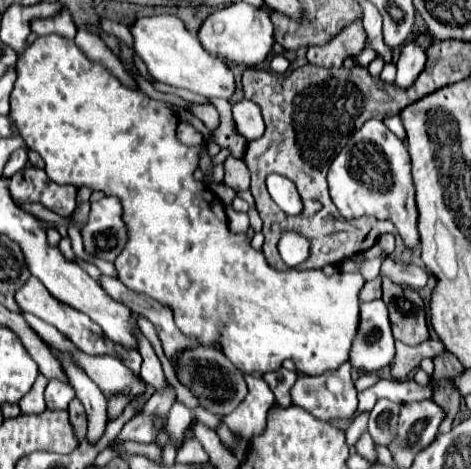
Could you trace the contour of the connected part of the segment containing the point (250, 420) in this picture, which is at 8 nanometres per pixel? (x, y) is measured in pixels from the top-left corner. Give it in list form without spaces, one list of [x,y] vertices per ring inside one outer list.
[[[245,375],[245,377],[247,377],[249,393],[247,393],[243,405],[239,405],[223,421],[227,423],[227,427],[231,431],[239,433],[241,437],[245,437],[249,441],[249,437],[263,433],[267,409],[273,405],[275,397],[263,379],[255,379],[251,375]]]

